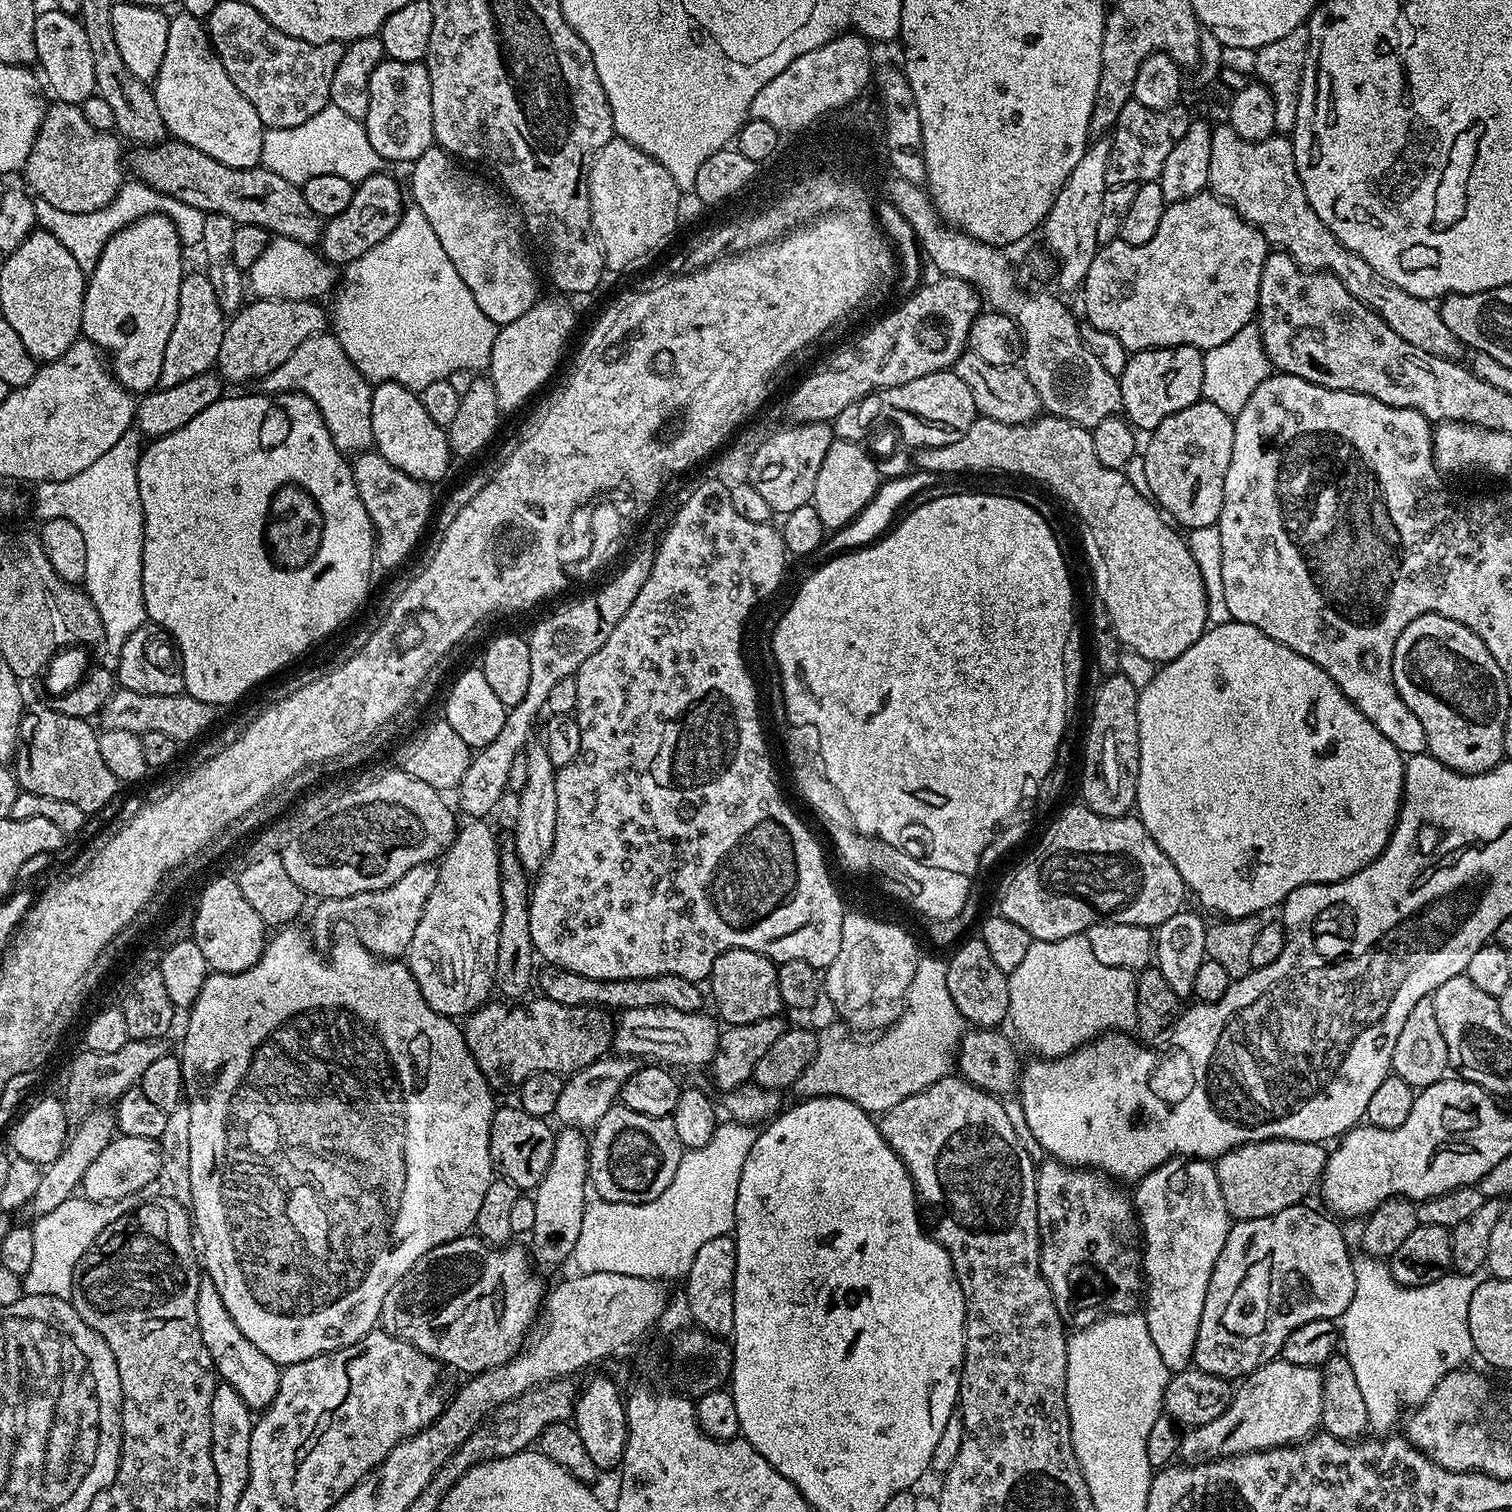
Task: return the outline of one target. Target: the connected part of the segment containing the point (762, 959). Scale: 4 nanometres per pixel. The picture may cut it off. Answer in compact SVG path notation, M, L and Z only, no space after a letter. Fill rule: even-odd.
M731 948L722 954L718 954L718 958L714 958L714 966L712 967L710 977L710 985L712 984L712 996L710 992L710 1000L711 1003L712 1000L716 1003L717 1010L715 1009L715 1011L718 1013L719 1019L725 1025L729 1025L758 1022L762 1018L780 1016L782 1012L782 994L778 992L778 974L776 970L777 965L772 959L768 956L758 954L754 950Z

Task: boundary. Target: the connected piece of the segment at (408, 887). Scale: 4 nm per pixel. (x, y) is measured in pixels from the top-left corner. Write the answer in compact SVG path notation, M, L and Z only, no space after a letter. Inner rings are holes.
M435 863L419 864L406 870L406 874L398 878L398 882L382 890L370 890L362 894L354 894L350 898L320 900L316 920L320 924L341 920L363 948L385 960L403 957L410 946L410 938L414 938L414 926L418 926L418 918L424 909L426 898L434 888L437 871Z

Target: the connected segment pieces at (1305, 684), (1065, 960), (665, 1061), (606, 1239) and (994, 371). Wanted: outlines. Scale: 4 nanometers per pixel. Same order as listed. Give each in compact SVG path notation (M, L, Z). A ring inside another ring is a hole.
M1229 622L1209 627L1200 635L1198 642L1194 642L1194 646L1190 646L1190 650L1186 650L1176 660L1167 661L1161 668L1164 669L1145 688L1143 685L1139 689L1140 769L1138 770L1135 811L1138 813L1138 818L1144 823L1144 829L1148 831L1150 838L1154 838L1154 842L1158 842L1162 854L1166 854L1166 858L1170 858L1170 862L1174 862L1174 870L1178 870L1178 874L1182 874L1182 882L1185 889L1191 895L1192 892L1196 895L1196 900L1202 907L1209 908L1212 912L1217 912L1215 914L1217 917L1230 920L1237 920L1243 916L1264 914L1267 908L1272 908L1275 904L1276 907L1283 905L1284 901L1288 899L1288 895L1298 886L1333 884L1342 878L1350 878L1358 870L1362 870L1366 865L1376 861L1378 854L1382 854L1382 850L1388 844L1388 839L1391 838L1392 831L1396 828L1396 821L1400 819L1400 809L1404 798L1404 765L1406 760L1394 746L1394 742L1390 742L1390 738L1386 738L1386 734L1382 734L1378 730L1378 726L1374 726L1374 722L1367 720L1362 714L1362 710L1358 710L1358 706L1354 706L1354 702L1350 702L1350 698L1346 698L1346 694L1342 694L1342 690L1334 682L1334 678L1330 678L1330 674L1326 674L1326 670L1322 670L1322 666L1310 662L1310 658L1302 658L1302 654L1290 650L1290 646L1282 646L1278 642L1274 642L1274 638L1262 634L1262 630L1258 630L1254 626Z
M1087 935L1061 940L1033 940L1026 955L1028 968L1032 968L1032 1040L1036 1040L1036 1045L1031 1049L1033 1053L1044 1058L1069 1056L1105 1030L1136 1028L1136 976L1133 969L1098 962L1090 951Z
M625 1008L619 1013L614 1024L614 1048L619 1055L641 1058L649 1056L649 1061L664 1066L672 1064L711 1065L718 1050L722 1031L715 1015L707 1016L707 1011L683 1012L673 1008Z
M729 1119L728 1124L717 1123L710 1142L701 1148L690 1148L685 1151L682 1162L678 1162L678 1171L674 1182L645 1204L615 1204L609 1200L593 1199L584 1209L582 1230L578 1234L574 1264L580 1272L609 1272L610 1274L630 1274L638 1278L650 1278L661 1282L679 1281L687 1277L690 1262L698 1254L702 1242L710 1238L727 1236L733 1231L736 1222L736 1199L738 1198L738 1178L742 1178L742 1166L750 1146L754 1146L758 1132L753 1125L740 1124Z
M965 350L957 358L954 371L958 378L962 378L962 382L966 382L980 416L1003 424L1031 424L1041 415L1038 390L1030 386L1030 378L1024 373L1023 367L1010 364L993 366L991 362L978 358L978 354Z

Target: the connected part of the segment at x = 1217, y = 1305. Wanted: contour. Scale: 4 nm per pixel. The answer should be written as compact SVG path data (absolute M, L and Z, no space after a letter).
M1307 1203L1295 1204L1286 1210L1278 1210L1278 1214L1270 1214L1266 1218L1254 1218L1253 1220L1235 1221L1228 1229L1226 1246L1222 1246L1222 1254L1218 1254L1218 1262L1210 1274L1210 1286L1206 1290L1206 1306L1202 1306L1202 1322L1198 1326L1198 1338L1194 1346L1192 1364L1200 1368L1206 1374L1214 1374L1225 1378L1243 1378L1249 1376L1258 1366L1277 1359L1284 1351L1286 1338L1298 1330L1298 1326L1306 1326L1306 1322L1315 1320L1331 1320L1343 1317L1346 1306L1354 1298L1354 1266L1352 1265L1353 1253L1346 1239L1346 1232L1343 1227L1335 1224L1337 1221L1331 1215L1323 1216L1320 1212L1308 1208Z

